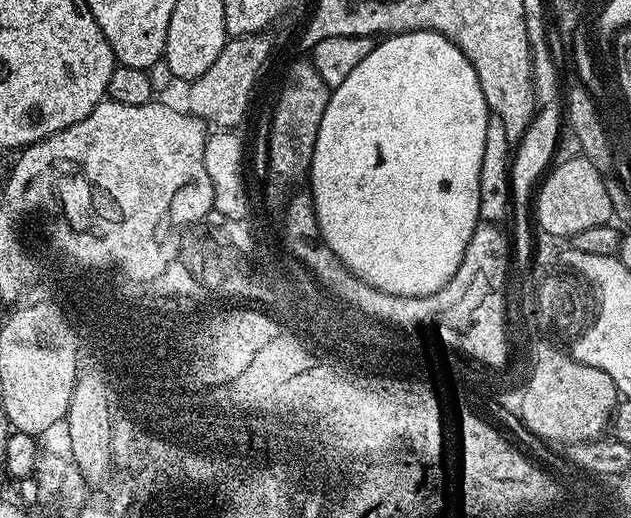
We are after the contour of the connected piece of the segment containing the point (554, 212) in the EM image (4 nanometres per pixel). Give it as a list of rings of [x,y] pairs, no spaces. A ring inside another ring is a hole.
[[[583,155],[557,163],[543,177],[534,196],[534,220],[541,233],[571,238],[582,234],[582,230],[590,230],[590,226],[609,223],[613,216],[610,194],[606,194],[606,184],[602,182],[599,170]]]

